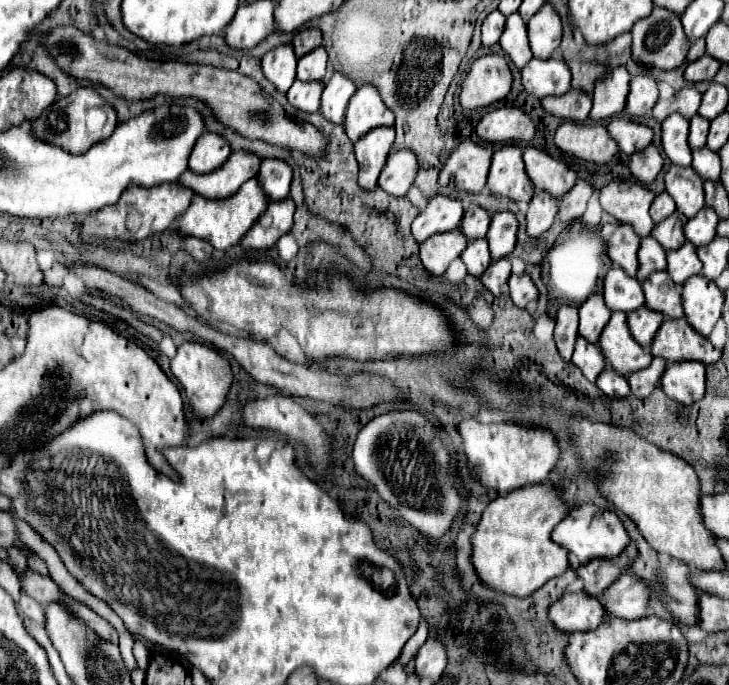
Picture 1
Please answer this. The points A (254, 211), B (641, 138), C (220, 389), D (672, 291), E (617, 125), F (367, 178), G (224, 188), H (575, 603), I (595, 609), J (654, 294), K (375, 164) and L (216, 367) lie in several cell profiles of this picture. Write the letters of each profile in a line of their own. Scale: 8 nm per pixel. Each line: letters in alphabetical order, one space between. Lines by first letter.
A
B E
C L
D J
F K
G
H I

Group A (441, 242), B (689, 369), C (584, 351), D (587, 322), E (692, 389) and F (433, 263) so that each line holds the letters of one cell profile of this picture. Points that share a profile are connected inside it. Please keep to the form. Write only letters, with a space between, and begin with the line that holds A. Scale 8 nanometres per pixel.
A F
B E
C
D

